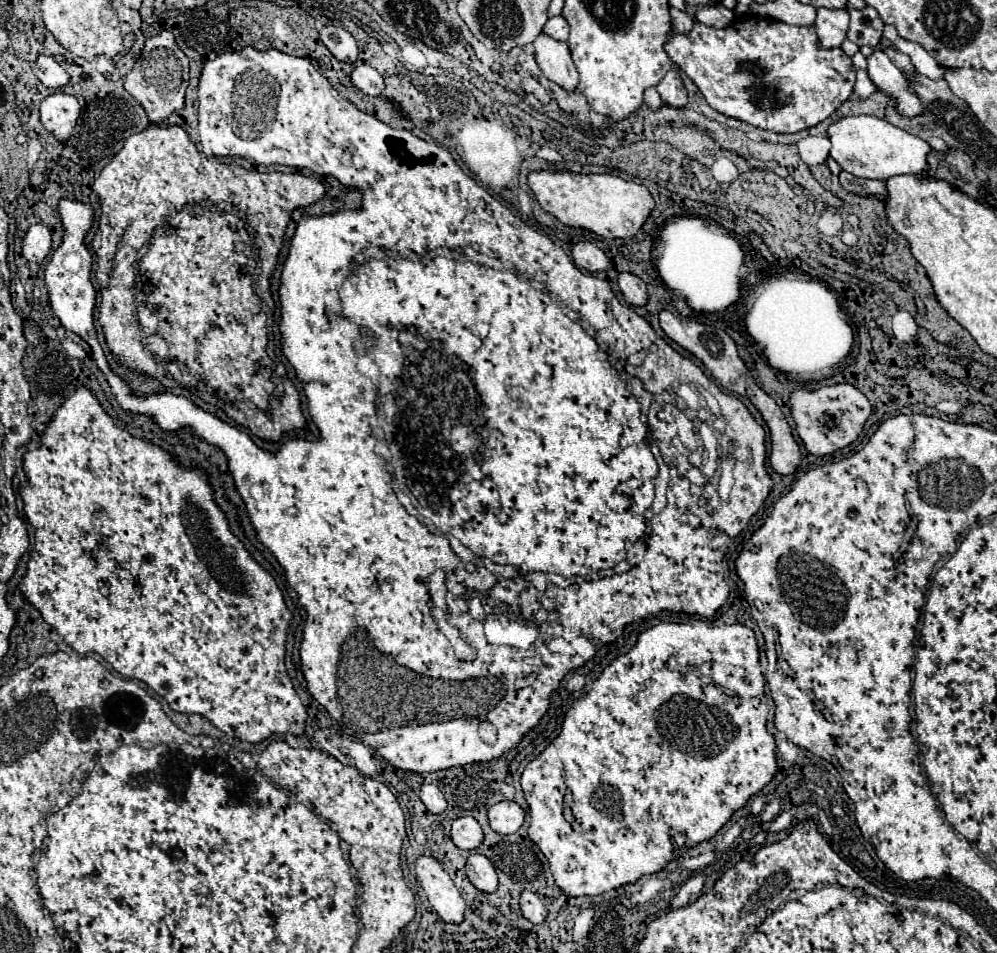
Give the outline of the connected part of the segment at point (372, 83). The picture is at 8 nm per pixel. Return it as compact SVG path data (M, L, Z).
M357 62L355 64L355 68L351 72L351 80L353 80L353 84L361 92L365 92L369 96L381 96L383 88L385 88L383 76L375 68L371 68L371 66L363 64L363 62Z

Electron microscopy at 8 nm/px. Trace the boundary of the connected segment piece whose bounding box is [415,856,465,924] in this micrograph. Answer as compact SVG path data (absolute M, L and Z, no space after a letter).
M419 856L415 860L415 874L441 920L459 924L463 920L465 900L443 866L433 856Z

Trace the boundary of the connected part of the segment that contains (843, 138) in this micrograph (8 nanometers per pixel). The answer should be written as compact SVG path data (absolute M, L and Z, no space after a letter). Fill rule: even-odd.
M849 116L833 122L827 130L831 140L831 158L853 176L887 180L899 174L921 174L927 170L927 154L931 146L905 130L875 118L875 116Z

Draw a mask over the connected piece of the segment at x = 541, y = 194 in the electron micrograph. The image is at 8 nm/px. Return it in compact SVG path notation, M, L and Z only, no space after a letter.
M531 172L527 178L537 202L567 226L591 230L603 238L631 238L639 232L655 200L643 184L623 180L613 174L573 174L573 172Z

